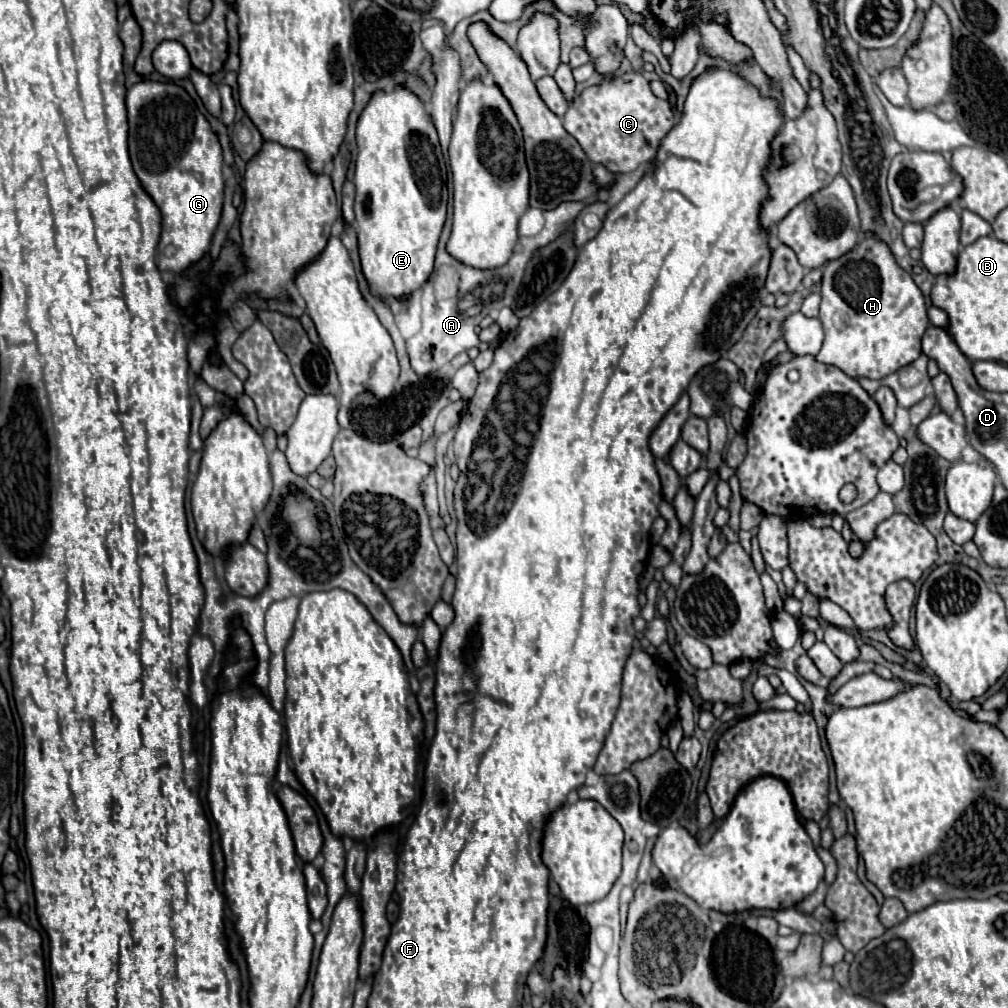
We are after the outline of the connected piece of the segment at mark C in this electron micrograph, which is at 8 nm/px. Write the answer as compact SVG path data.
M625 72L613 82L601 82L583 90L563 116L563 126L581 144L591 162L605 164L619 174L619 182L608 200L614 206L637 185L643 170L650 166L663 138L673 128L673 112L667 100L651 92L649 82L639 72Z

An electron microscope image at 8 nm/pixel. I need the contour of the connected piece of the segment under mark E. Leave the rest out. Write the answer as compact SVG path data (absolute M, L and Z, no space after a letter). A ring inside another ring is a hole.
M397 86L393 92L375 92L371 102L367 104L367 108L363 110L363 114L359 116L359 124L357 124L357 146L359 146L359 154L357 154L357 162L355 162L355 178L353 184L357 188L357 196L355 196L355 222L357 222L357 240L359 240L359 258L361 258L361 270L363 276L369 284L369 292L383 300L399 300L399 298L411 298L413 292L417 292L417 288L421 288L427 280L429 274L433 272L433 258L435 258L435 250L437 250L437 242L439 242L439 234L441 228L445 224L445 216L447 216L447 186L445 186L445 162L441 156L441 148L439 148L439 140L437 140L437 132L431 124L431 120L425 116L425 106L423 102L411 94L409 90Z

